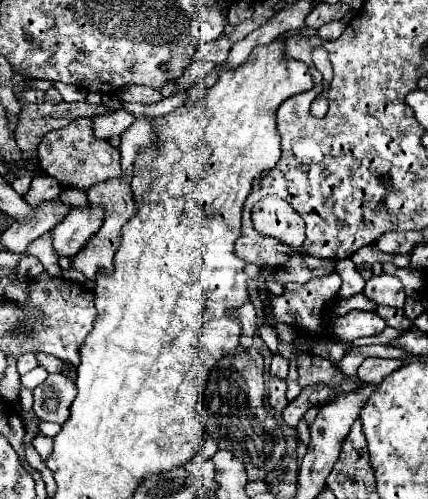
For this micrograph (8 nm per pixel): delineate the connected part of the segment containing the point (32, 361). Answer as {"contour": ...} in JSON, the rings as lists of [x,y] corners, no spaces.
{"contour":[[[34,353],[21,355],[20,359],[18,359],[18,363],[16,363],[16,369],[18,369],[20,375],[22,375],[22,373],[27,373],[30,369],[34,369],[34,367],[38,367],[38,359],[36,359]]]}

